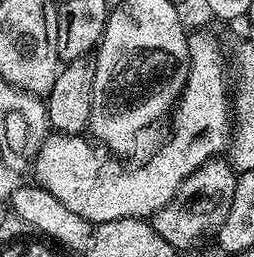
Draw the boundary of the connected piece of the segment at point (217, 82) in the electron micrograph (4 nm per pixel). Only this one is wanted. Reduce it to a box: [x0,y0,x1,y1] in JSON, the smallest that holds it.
[33,32,233,225]

